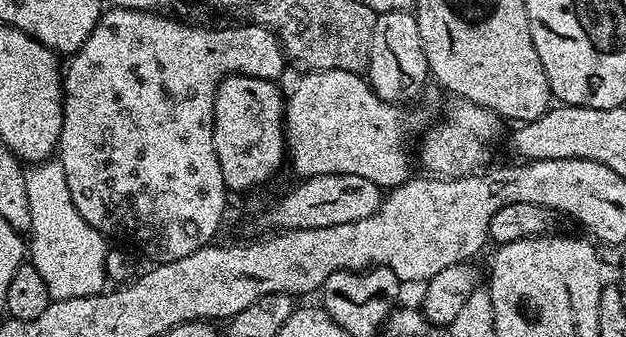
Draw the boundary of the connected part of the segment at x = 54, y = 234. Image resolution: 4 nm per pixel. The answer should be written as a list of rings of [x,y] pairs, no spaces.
[[[59,160],[37,162],[26,170],[26,197],[30,200],[30,265],[38,268],[42,280],[46,280],[46,288],[53,300],[57,298],[85,298],[91,294],[101,293],[106,286],[108,269],[109,243],[105,235],[98,232],[86,220],[82,220],[82,212],[74,208],[74,199],[70,197],[70,184],[66,184],[66,172]]]

